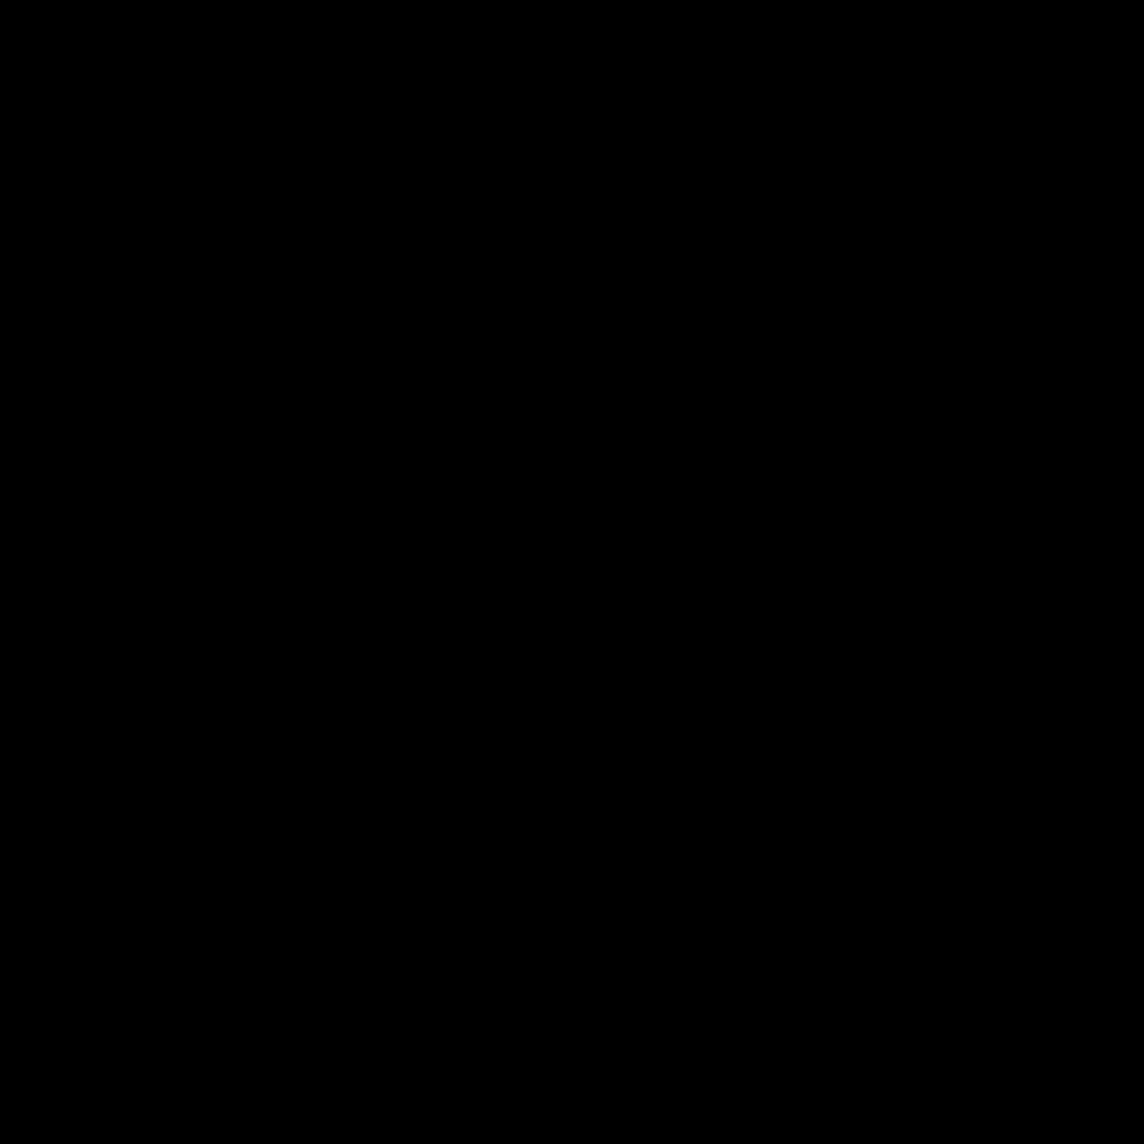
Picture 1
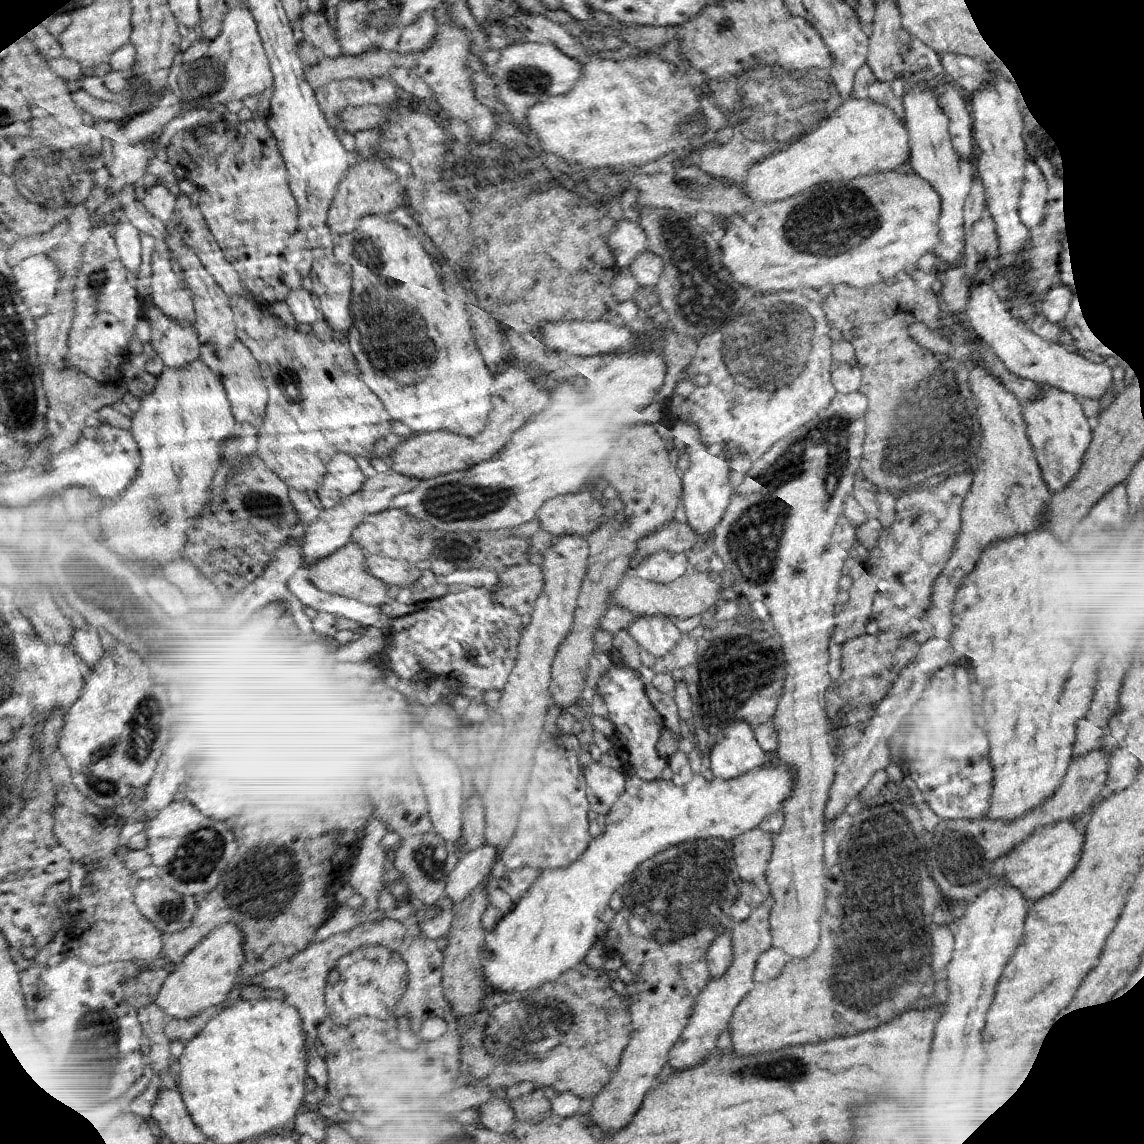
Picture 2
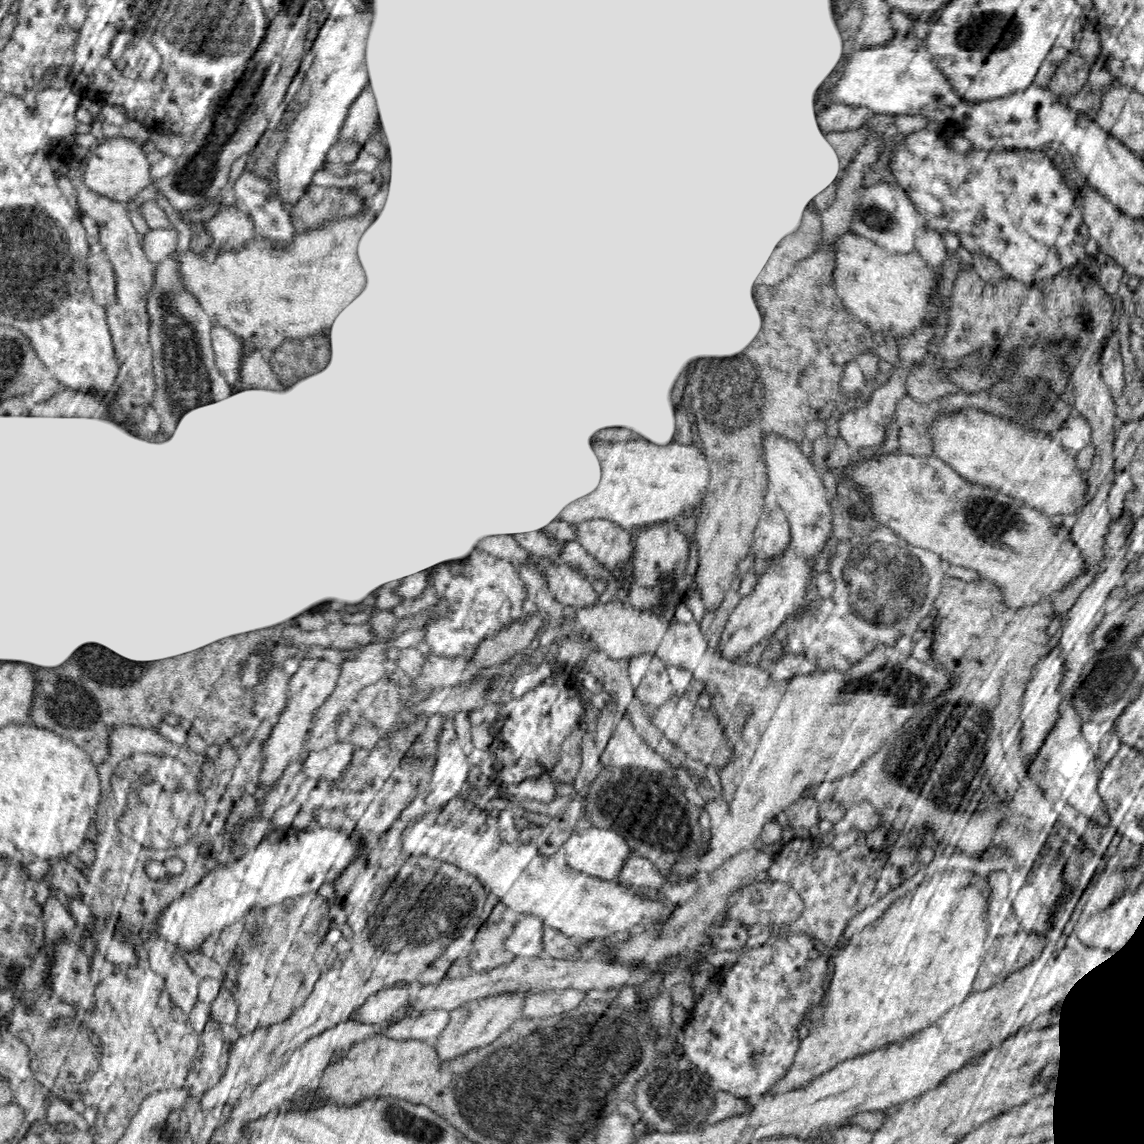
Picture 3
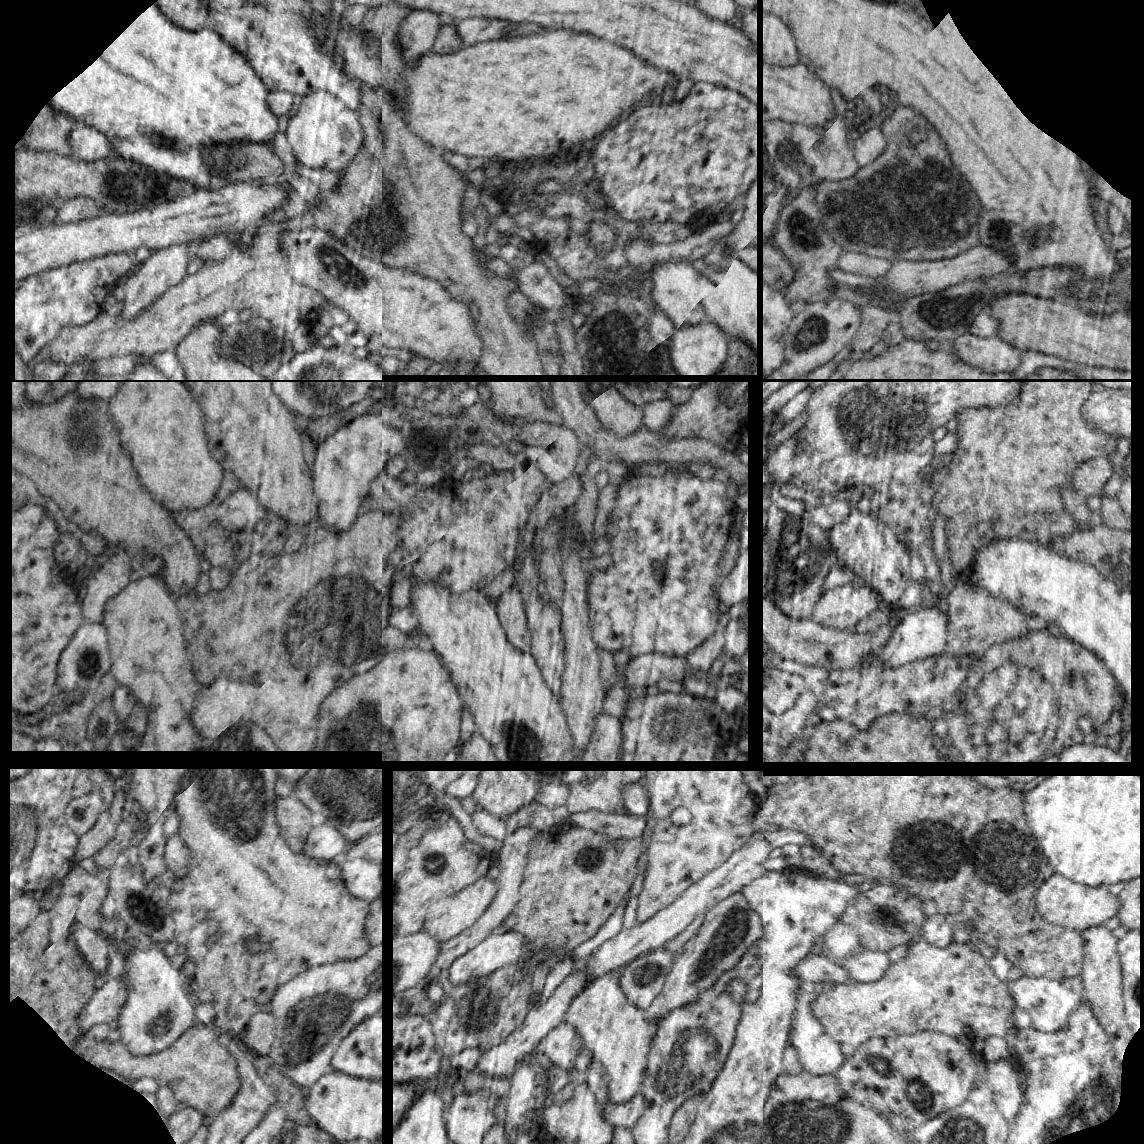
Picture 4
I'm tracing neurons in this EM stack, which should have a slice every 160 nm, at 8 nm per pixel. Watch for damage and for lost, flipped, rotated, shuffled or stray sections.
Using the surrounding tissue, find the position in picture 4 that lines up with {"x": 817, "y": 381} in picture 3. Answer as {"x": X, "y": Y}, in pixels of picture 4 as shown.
{"x": 254, "y": 579}

